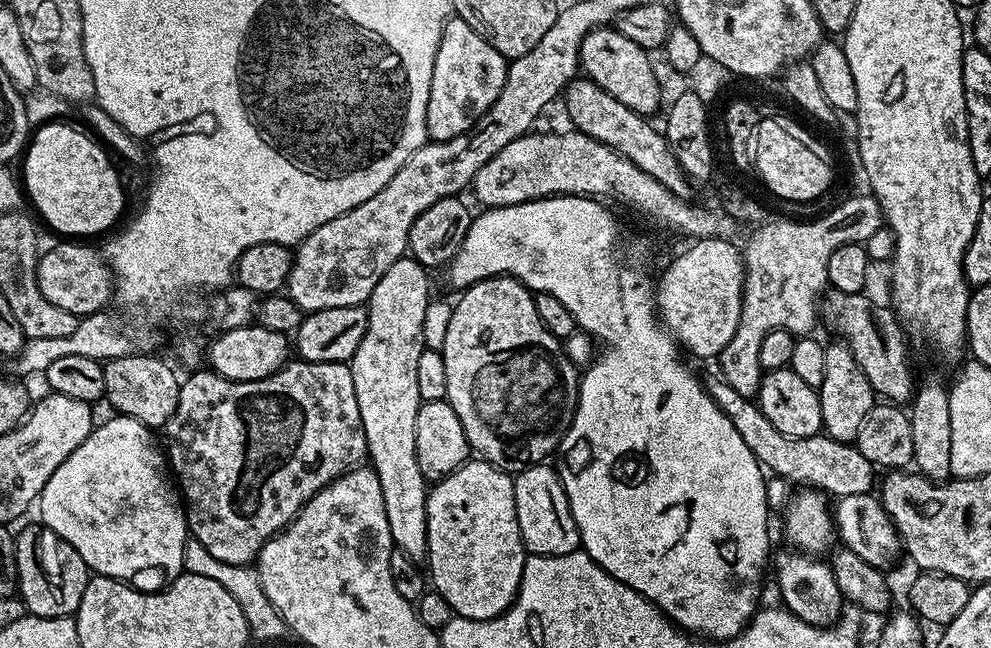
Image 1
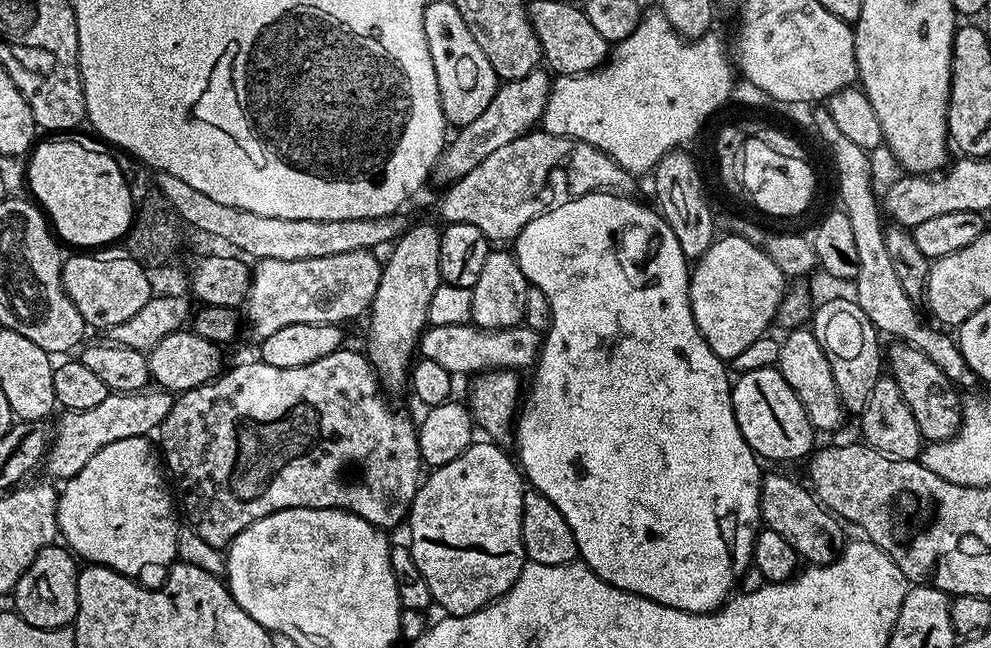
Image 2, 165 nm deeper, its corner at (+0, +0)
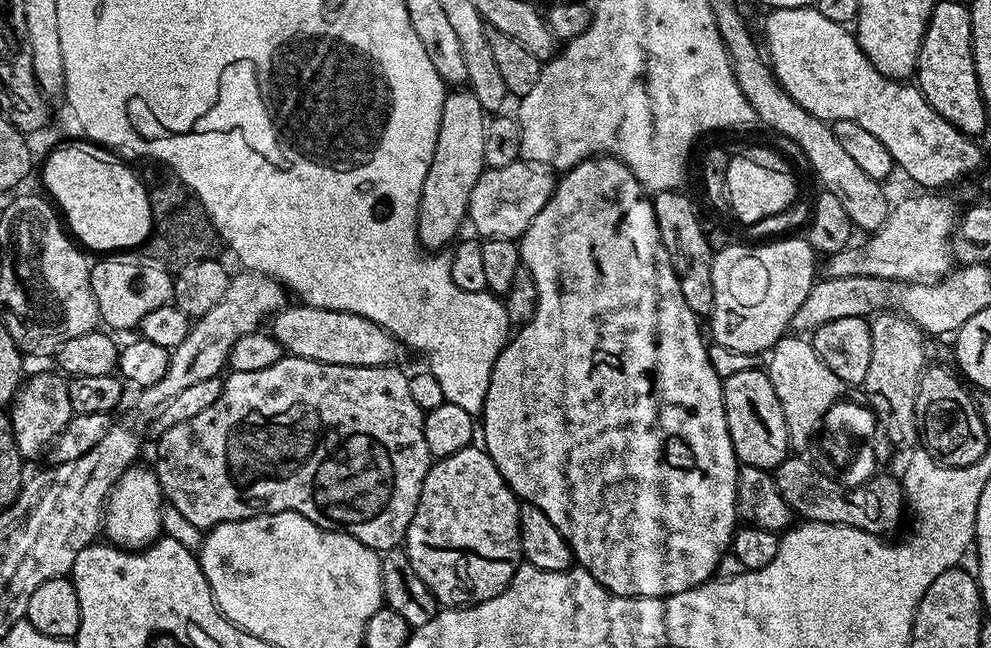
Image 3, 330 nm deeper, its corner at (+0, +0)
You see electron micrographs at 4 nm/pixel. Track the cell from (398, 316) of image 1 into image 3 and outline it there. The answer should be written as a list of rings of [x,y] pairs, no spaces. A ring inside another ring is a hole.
[[[452,90],[445,95],[438,138],[430,170],[426,170],[426,182],[422,182],[418,206],[416,237],[420,239],[421,248],[440,250],[443,249],[440,248],[443,244],[451,245],[461,235],[460,227],[466,224],[471,190],[486,169],[483,152],[486,139],[485,125],[484,107],[482,102],[478,102],[478,98],[474,98],[472,91]]]

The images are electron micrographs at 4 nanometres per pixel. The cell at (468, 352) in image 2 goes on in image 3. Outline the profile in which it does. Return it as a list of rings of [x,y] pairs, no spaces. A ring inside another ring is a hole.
[[[287,305],[271,319],[270,334],[281,349],[291,356],[318,361],[326,365],[378,366],[379,368],[400,366],[408,355],[405,346],[384,328],[361,315],[346,314],[345,311],[322,310],[308,305]]]

